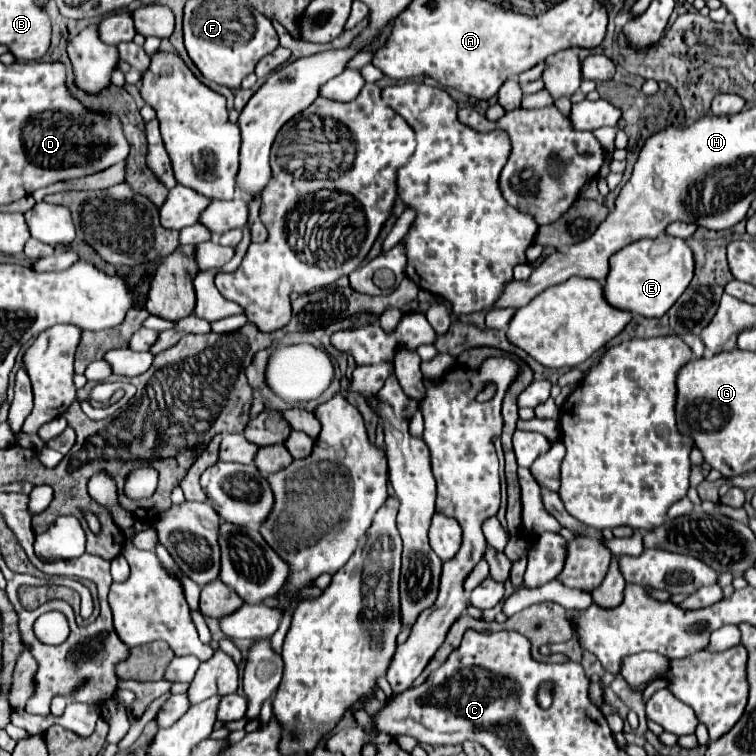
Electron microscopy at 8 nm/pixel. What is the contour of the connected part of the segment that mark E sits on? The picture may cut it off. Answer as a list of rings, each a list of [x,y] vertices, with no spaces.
[[[661,234],[653,240],[639,240],[615,252],[609,260],[609,276],[603,284],[603,298],[609,306],[641,314],[647,318],[663,316],[683,294],[693,278],[693,254],[685,240]]]

